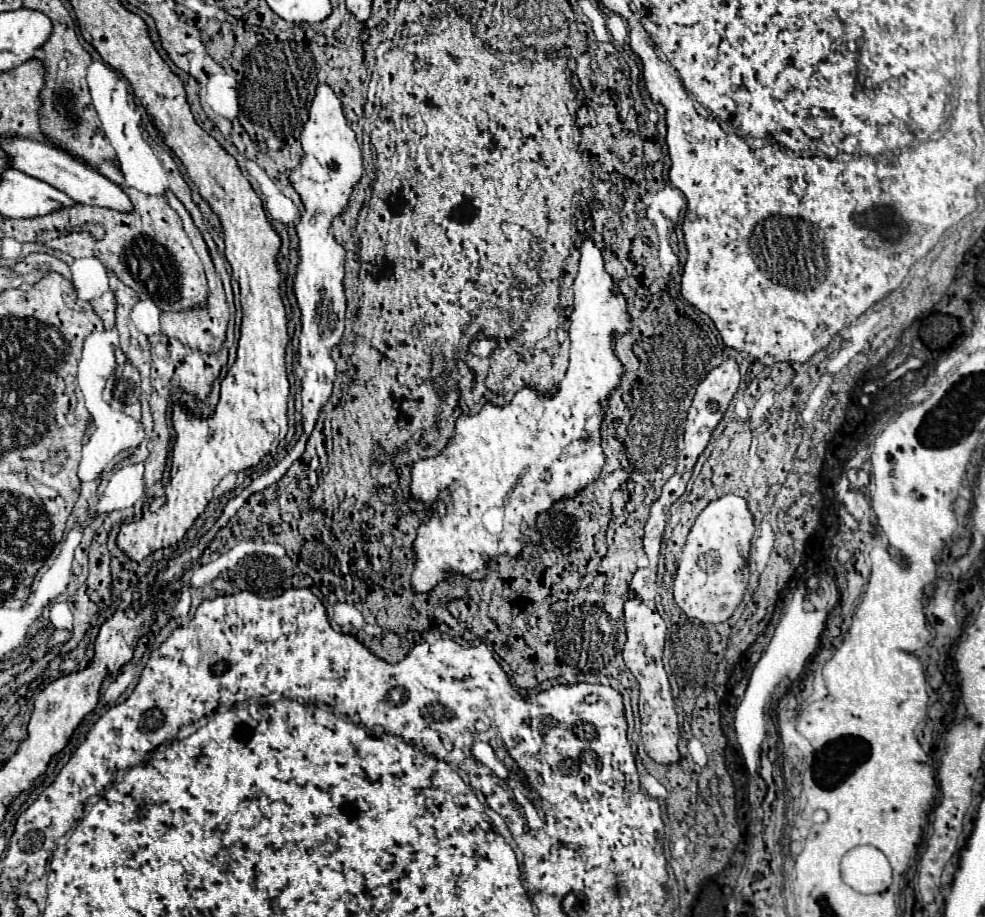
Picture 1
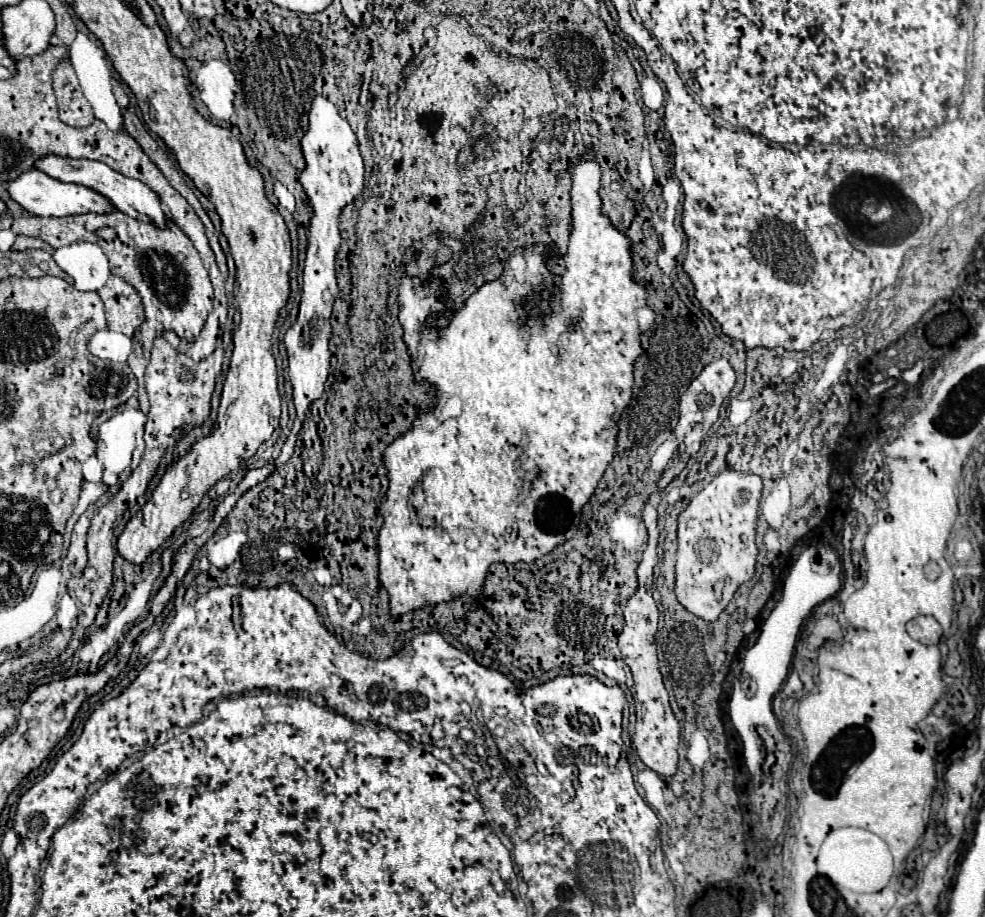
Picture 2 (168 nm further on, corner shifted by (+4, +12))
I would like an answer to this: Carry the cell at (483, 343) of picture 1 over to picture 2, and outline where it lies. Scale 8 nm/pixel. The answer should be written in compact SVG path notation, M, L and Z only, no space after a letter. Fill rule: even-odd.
M593 144L585 146L585 152L571 164L571 234L569 234L569 244L567 244L567 252L563 254L563 262L565 262L565 272L559 278L561 284L561 298L553 297L550 302L543 300L543 303L528 304L542 309L546 313L550 311L551 318L546 318L543 328L523 327L521 324L524 319L523 304L525 301L533 301L539 298L541 290L545 286L551 286L553 276L545 266L545 254L543 254L543 246L535 244L525 249L519 249L514 252L511 260L506 264L505 270L501 277L493 282L485 282L475 294L471 294L461 308L457 308L449 320L447 326L439 328L439 326L429 326L425 324L425 318L429 316L439 316L441 312L445 312L449 308L449 294L445 288L445 280L443 278L429 278L429 280L421 280L417 276L403 276L401 278L401 288L399 288L399 296L397 296L397 304L399 304L399 322L403 326L403 342L407 344L407 352L411 356L411 368L413 368L413 376L415 382L429 382L435 388L435 398L437 404L433 410L423 410L417 412L417 418L411 424L411 430L397 436L383 452L383 464L387 468L387 478L389 478L389 488L385 492L385 498L379 506L379 512L383 516L383 526L377 534L377 558L379 558L379 584L387 590L389 594L389 614L393 618L399 618L411 610L419 610L427 604L441 604L441 602L451 602L459 596L471 596L477 598L481 594L481 588L485 584L485 576L489 572L489 566L495 562L535 562L537 558L549 554L555 546L565 544L567 540L571 540L581 524L581 508L589 502L589 498L595 494L597 484L601 482L605 468L611 464L611 460L617 454L617 432L619 432L619 420L621 420L621 412L629 406L631 398L633 398L633 364L635 360L643 354L641 348L641 330L637 324L637 308L643 308L647 302L647 292L643 288L643 284L635 282L633 278L633 252L631 252L631 240L627 238L625 232L617 230L611 220L601 212L601 196L599 196L599 180L601 180L601 168L597 164L595 158L595 150ZM577 318L585 322L583 330L575 330L575 332L565 332L565 322ZM551 344L559 344L561 350L561 358L555 360L555 356L551 354ZM485 392L497 392L495 398L483 400Z

